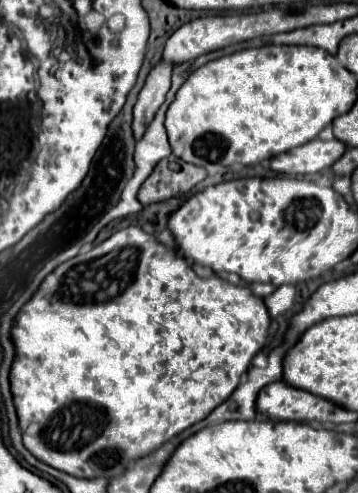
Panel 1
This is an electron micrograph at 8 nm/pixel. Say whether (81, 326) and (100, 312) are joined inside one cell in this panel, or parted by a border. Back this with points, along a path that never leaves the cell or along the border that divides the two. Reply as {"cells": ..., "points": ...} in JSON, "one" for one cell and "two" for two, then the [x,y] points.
{"cells":"one","points":[[90,316]]}

